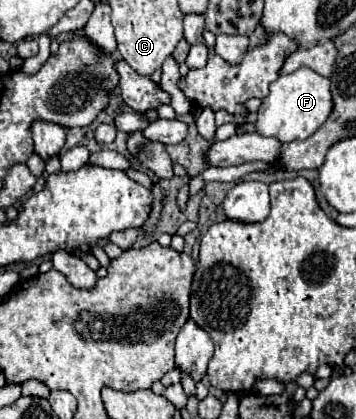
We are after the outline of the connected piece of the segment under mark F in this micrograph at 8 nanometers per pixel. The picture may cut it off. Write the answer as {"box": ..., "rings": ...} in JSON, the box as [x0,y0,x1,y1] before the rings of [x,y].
{"box":[257,68,333,142],"rings":[[[299,68],[293,74],[281,74],[271,86],[269,96],[263,98],[257,114],[257,132],[263,136],[275,136],[281,142],[305,140],[313,136],[333,112],[331,82],[311,68]]]}

